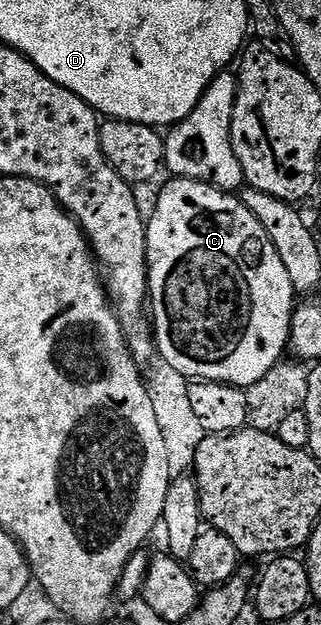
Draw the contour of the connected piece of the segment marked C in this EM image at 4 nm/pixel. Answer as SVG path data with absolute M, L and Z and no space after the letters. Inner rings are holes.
M194 179L168 180L170 183L157 195L157 204L153 207L145 228L145 243L147 245L147 261L149 262L149 297L151 308L151 330L155 336L155 351L171 369L179 369L186 380L204 381L207 383L229 383L233 387L248 389L266 377L274 366L282 362L281 354L289 347L289 331L293 327L293 312L295 310L295 292L291 285L291 277L279 261L279 253L275 253L275 245L271 245L271 237L267 237L267 229L259 225L259 221L245 208L244 203L236 194L221 191L206 183Z

